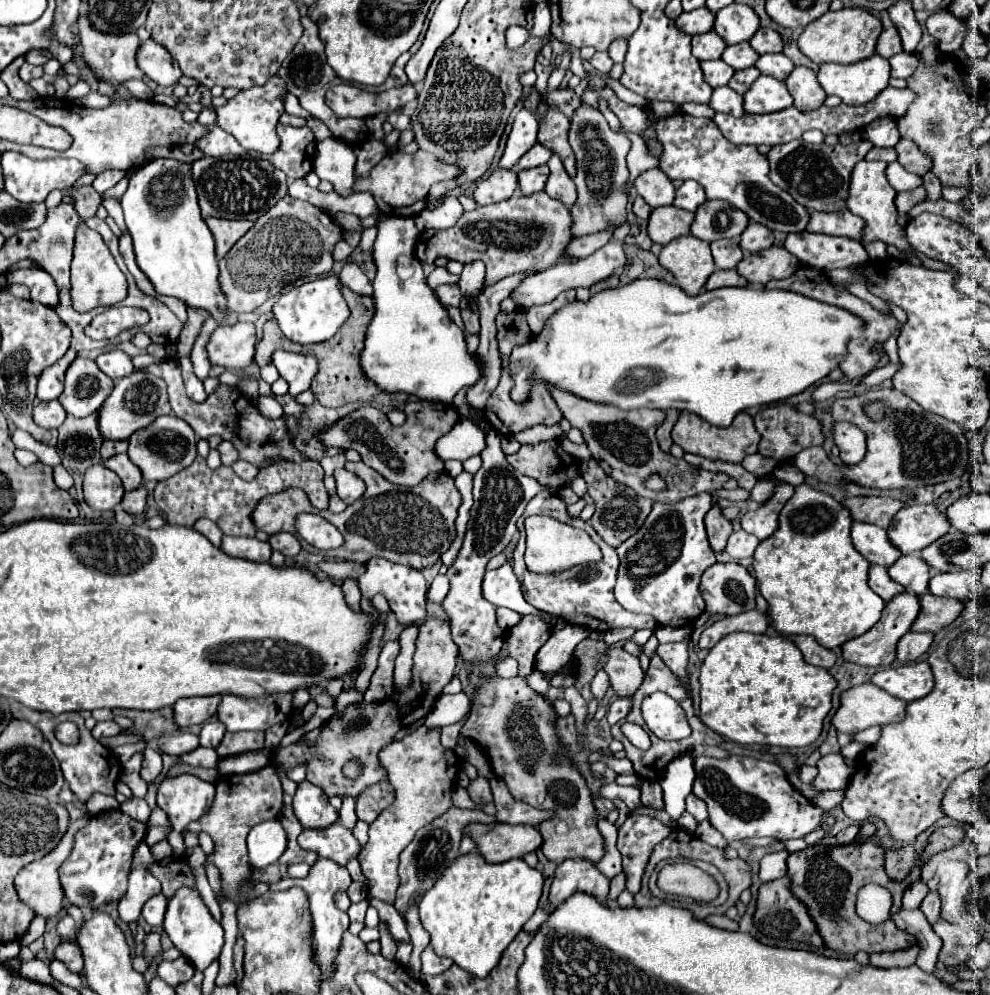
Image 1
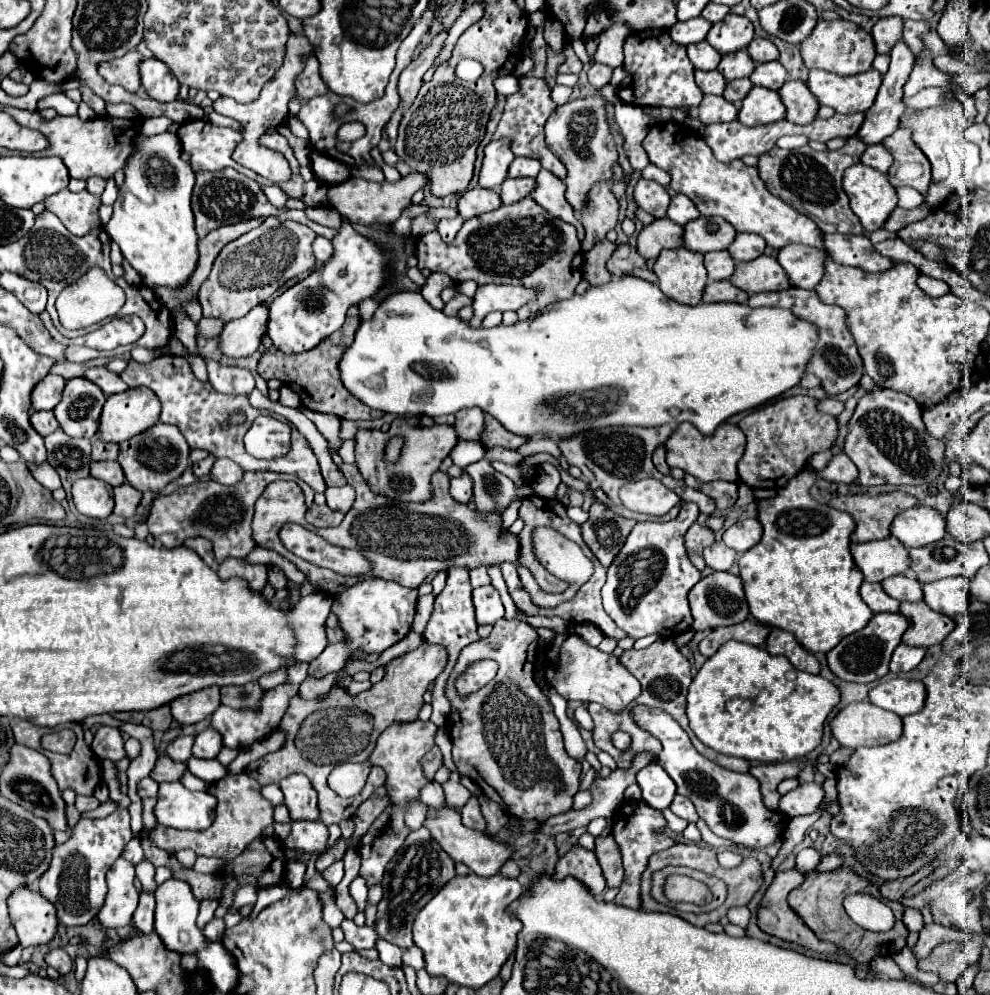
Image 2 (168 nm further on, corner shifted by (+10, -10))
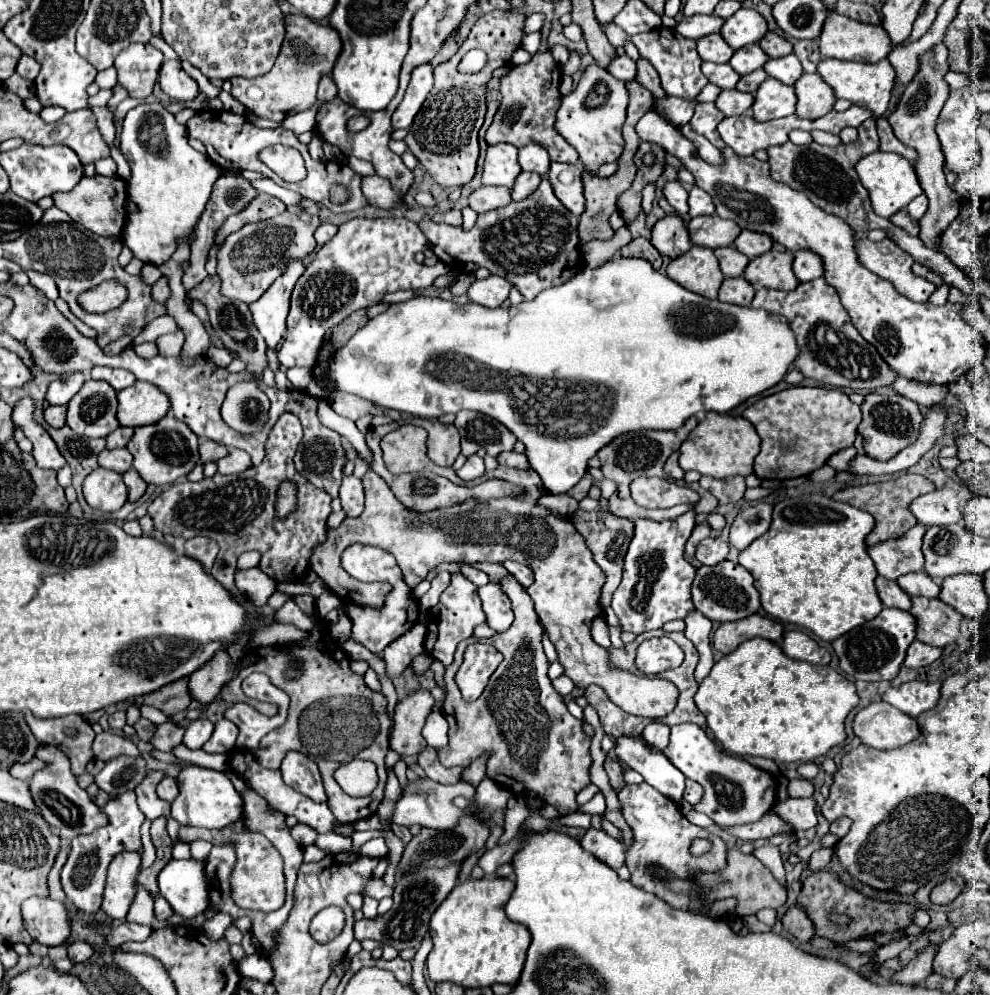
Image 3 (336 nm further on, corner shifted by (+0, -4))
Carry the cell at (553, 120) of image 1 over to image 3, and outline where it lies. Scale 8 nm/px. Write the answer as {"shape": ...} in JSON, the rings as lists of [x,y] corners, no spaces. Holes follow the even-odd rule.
{"shape":[[[550,52],[534,54],[534,58],[528,64],[512,66],[510,74],[502,78],[500,84],[502,102],[494,116],[494,122],[486,130],[486,142],[488,144],[508,142],[518,148],[530,142],[538,142],[548,150],[552,162],[578,164],[578,154],[574,152],[574,148],[570,148],[570,144],[566,144],[566,140],[562,140],[562,136],[554,132],[554,116],[560,104],[560,92],[558,92],[560,78],[562,78],[562,68],[560,64],[554,62]]]}

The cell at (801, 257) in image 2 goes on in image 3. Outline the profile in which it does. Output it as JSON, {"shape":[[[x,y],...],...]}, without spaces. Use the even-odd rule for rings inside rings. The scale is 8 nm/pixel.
{"shape":[[[796,250],[794,252],[794,274],[800,282],[810,282],[824,274],[822,258],[812,250]]]}

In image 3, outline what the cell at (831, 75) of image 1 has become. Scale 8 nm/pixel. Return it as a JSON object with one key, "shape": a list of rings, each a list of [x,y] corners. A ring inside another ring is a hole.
{"shape":[[[826,58],[818,64],[818,74],[822,80],[834,90],[836,98],[850,100],[856,106],[864,106],[873,113],[873,117],[882,115],[888,108],[890,92],[894,88],[896,72],[892,64],[884,58],[876,64],[864,64],[864,62],[840,62],[836,58]]]}

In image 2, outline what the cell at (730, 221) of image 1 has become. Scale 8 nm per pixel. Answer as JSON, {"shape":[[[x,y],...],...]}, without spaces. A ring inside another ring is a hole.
{"shape":[[[696,218],[684,226],[684,246],[692,252],[726,250],[734,242],[736,230],[724,218]]]}

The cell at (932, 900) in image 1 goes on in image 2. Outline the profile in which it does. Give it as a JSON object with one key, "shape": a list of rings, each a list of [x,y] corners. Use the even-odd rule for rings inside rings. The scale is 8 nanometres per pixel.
{"shape":[[[926,924],[920,932],[918,944],[912,948],[916,962],[924,960],[938,944],[942,942],[954,942],[954,940],[964,940],[966,934],[960,930],[952,930],[952,928],[944,928],[940,924]]]}

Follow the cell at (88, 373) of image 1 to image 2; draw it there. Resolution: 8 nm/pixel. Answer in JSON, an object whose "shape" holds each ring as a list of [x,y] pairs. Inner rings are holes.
{"shape":[[[72,378],[64,388],[60,404],[54,408],[54,416],[64,434],[72,438],[92,438],[98,430],[104,402],[106,396],[96,384],[86,378]]]}

